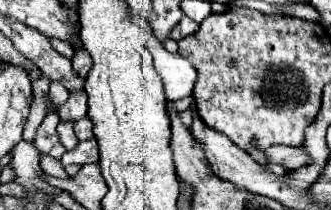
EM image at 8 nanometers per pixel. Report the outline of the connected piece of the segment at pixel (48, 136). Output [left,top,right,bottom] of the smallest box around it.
[33,112,65,159]

